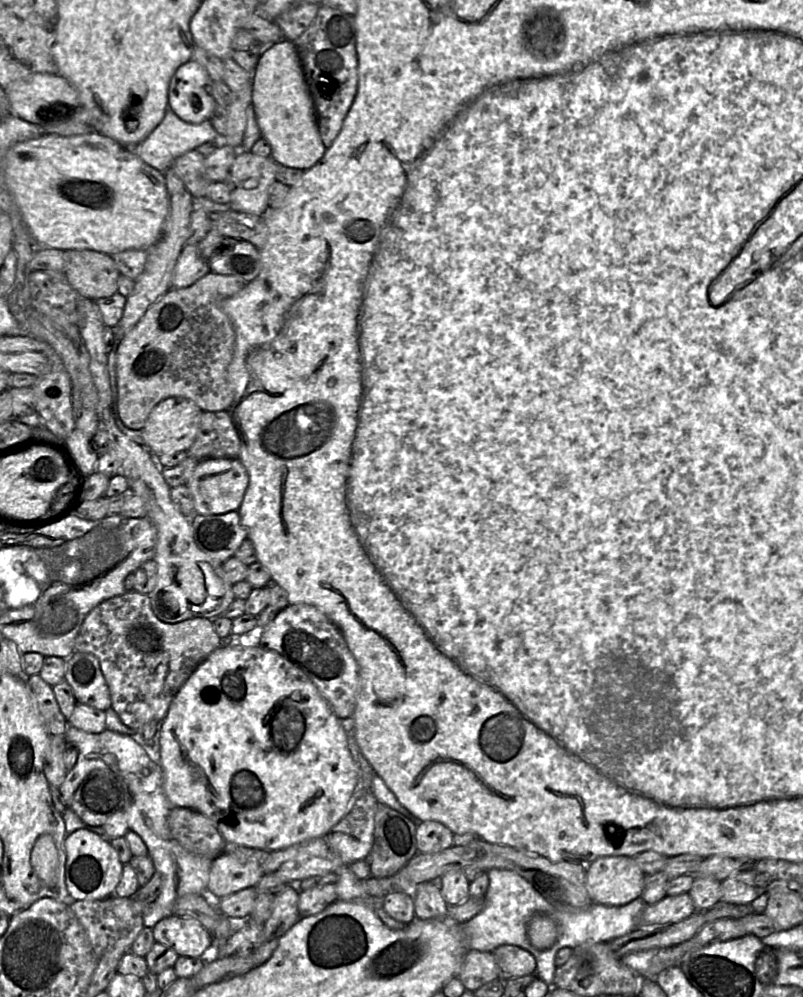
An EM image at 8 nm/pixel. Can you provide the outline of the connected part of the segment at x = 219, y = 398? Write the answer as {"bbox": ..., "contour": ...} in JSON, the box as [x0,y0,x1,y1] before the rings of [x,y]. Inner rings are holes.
{"bbox":[117,272,246,430],"contour":[[[209,272],[195,283],[184,288],[170,288],[159,300],[152,304],[140,321],[121,337],[117,349],[117,386],[118,386],[118,411],[122,422],[130,429],[142,430],[152,409],[162,400],[169,397],[183,397],[193,401],[202,411],[229,410],[233,404],[234,396],[228,379],[228,369],[231,363],[235,330],[229,316],[222,308],[222,301],[241,291],[246,282],[240,277],[221,275]]]}

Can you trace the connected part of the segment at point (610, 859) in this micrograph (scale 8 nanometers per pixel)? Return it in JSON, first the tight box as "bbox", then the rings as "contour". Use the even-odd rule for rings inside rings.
{"bbox":[586,856,645,906],"contour":[[[605,856],[586,866],[586,887],[593,903],[622,906],[642,896],[645,876],[631,856]]]}

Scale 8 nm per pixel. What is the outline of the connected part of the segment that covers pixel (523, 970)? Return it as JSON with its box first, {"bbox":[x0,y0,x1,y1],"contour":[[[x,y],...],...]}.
{"bbox":[492,945,536,981],"contour":[[[502,945],[494,949],[492,953],[499,967],[500,978],[505,981],[536,974],[536,959],[525,949],[514,945]]]}

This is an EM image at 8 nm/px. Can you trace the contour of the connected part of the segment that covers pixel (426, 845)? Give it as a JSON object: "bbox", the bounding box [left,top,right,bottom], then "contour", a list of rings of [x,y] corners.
{"bbox":[416,821,454,853],"contour":[[[437,821],[417,824],[416,842],[418,853],[437,853],[453,846],[454,833]]]}

